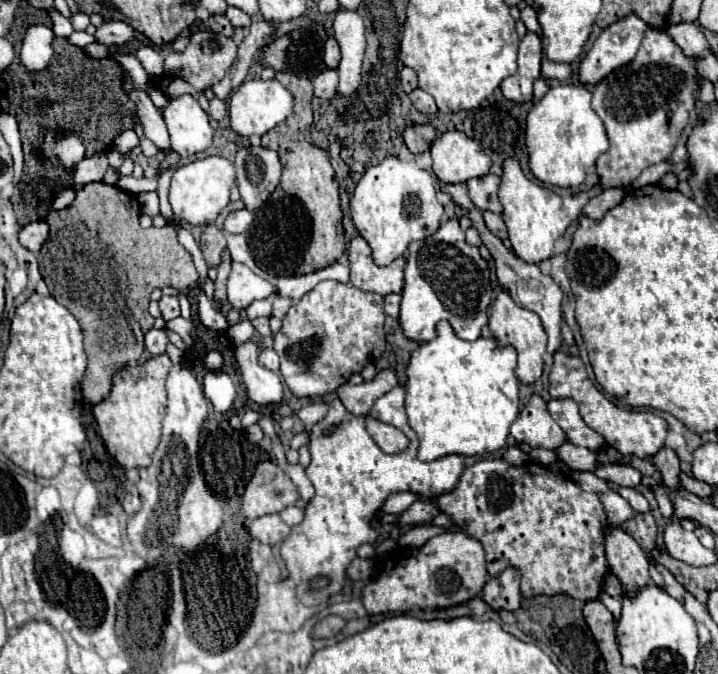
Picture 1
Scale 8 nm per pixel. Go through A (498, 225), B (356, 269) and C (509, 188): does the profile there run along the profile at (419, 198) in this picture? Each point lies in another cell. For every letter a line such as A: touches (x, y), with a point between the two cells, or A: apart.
A: apart
B: touches (372, 253)
C: apart

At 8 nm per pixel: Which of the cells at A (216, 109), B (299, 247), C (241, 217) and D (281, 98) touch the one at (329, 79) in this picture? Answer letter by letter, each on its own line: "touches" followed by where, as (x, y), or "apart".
A: apart
B: touches (312, 86)
C: apart
D: apart

